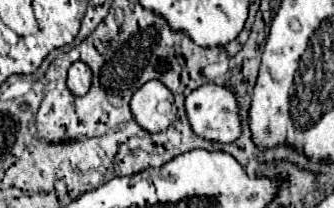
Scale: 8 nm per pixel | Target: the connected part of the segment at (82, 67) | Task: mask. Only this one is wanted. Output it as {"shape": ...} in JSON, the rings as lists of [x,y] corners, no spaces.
{"shape":[[[75,62],[69,68],[69,76],[67,76],[67,86],[75,96],[83,96],[87,94],[87,90],[91,88],[91,68],[85,62]]]}

